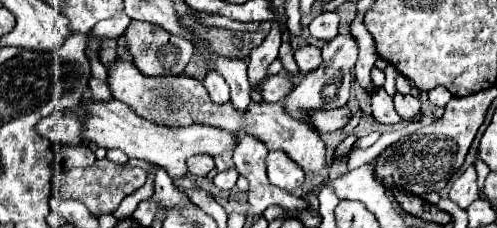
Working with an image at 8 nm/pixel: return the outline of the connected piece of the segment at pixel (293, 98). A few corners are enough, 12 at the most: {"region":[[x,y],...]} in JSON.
{"region":[[339,33],[321,47],[323,65],[285,97],[305,121],[311,109],[337,109],[349,99],[357,41]]}

